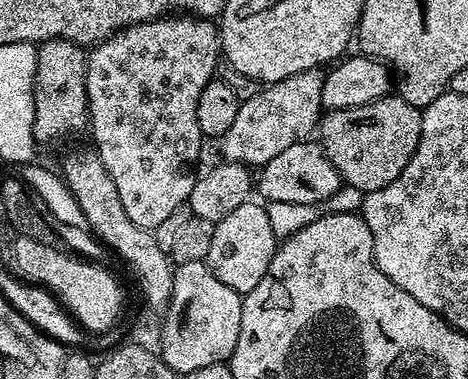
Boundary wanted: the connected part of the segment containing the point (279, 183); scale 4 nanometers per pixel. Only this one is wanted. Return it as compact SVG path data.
M312 140L290 144L290 148L285 148L279 156L274 156L274 160L258 170L258 194L260 190L259 197L265 203L281 201L315 207L318 202L327 203L341 187L340 174L325 156L323 146Z

